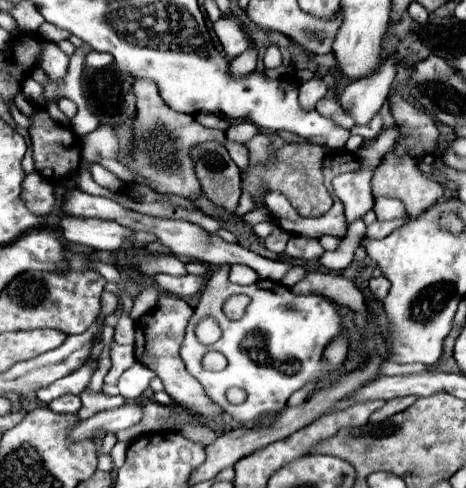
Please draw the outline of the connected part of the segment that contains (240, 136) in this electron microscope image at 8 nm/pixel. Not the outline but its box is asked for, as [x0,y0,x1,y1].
[226,122,258,144]

